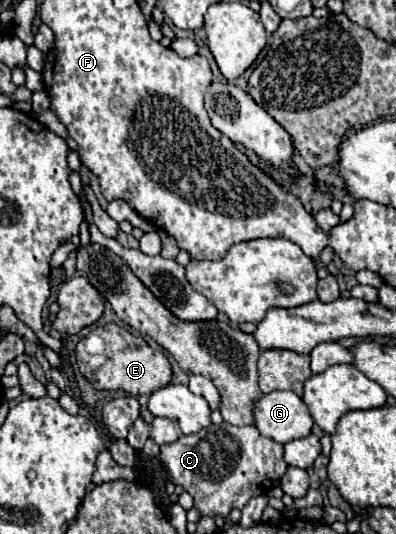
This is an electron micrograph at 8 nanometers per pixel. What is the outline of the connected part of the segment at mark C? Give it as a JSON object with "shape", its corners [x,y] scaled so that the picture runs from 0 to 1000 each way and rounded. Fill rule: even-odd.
{"shape":[[[561,790],[500,813],[455,816],[434,831],[409,831],[399,858],[429,899],[455,906],[490,933],[490,951],[510,966],[571,970],[581,955],[611,955],[631,933],[702,910],[707,891],[727,876],[712,850],[712,831],[667,820],[646,798],[586,798]]]}

